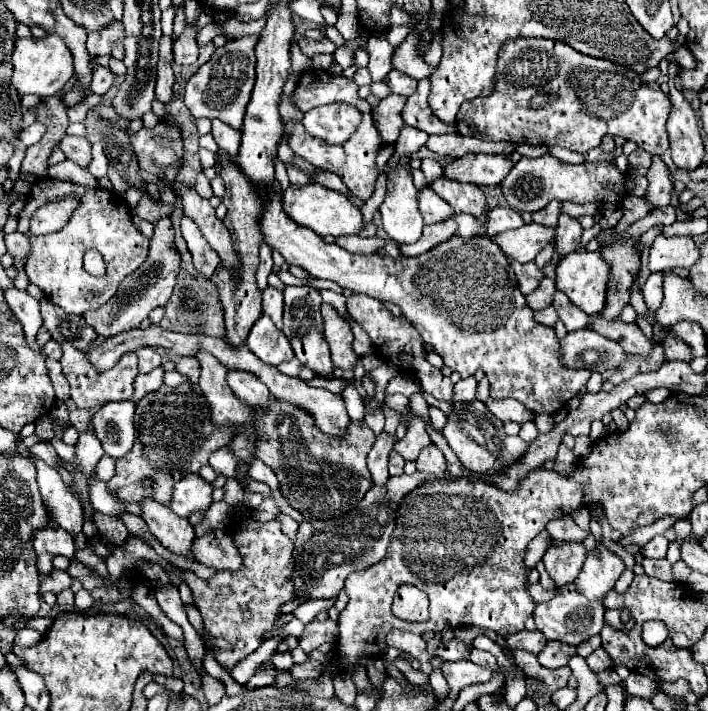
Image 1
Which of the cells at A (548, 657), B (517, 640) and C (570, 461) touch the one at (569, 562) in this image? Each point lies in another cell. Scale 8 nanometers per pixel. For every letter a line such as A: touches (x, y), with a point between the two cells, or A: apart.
A: apart
B: apart
C: apart

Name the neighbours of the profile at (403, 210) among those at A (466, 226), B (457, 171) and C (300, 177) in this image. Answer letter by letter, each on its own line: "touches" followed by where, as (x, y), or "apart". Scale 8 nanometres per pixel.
A: apart
B: apart
C: apart

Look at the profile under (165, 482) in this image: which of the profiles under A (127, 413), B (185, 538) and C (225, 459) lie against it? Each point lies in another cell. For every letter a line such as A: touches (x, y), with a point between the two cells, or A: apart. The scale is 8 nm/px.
A: touches (134, 433)
B: touches (154, 500)
C: touches (214, 451)

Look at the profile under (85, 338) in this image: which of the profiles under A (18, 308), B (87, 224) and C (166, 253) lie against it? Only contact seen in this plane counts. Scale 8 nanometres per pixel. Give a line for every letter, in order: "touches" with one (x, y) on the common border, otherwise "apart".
A: touches (40, 312)
B: touches (62, 307)
C: touches (90, 326)

